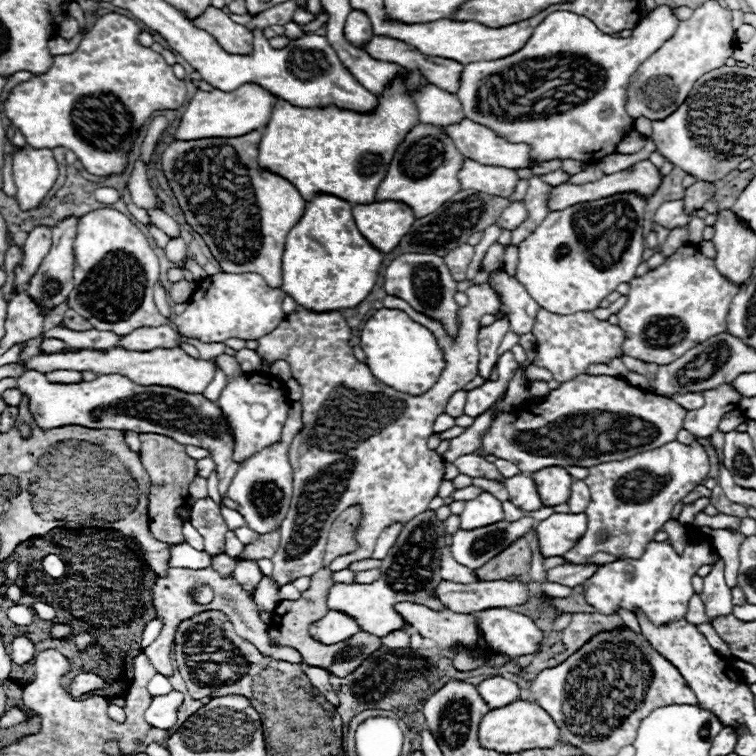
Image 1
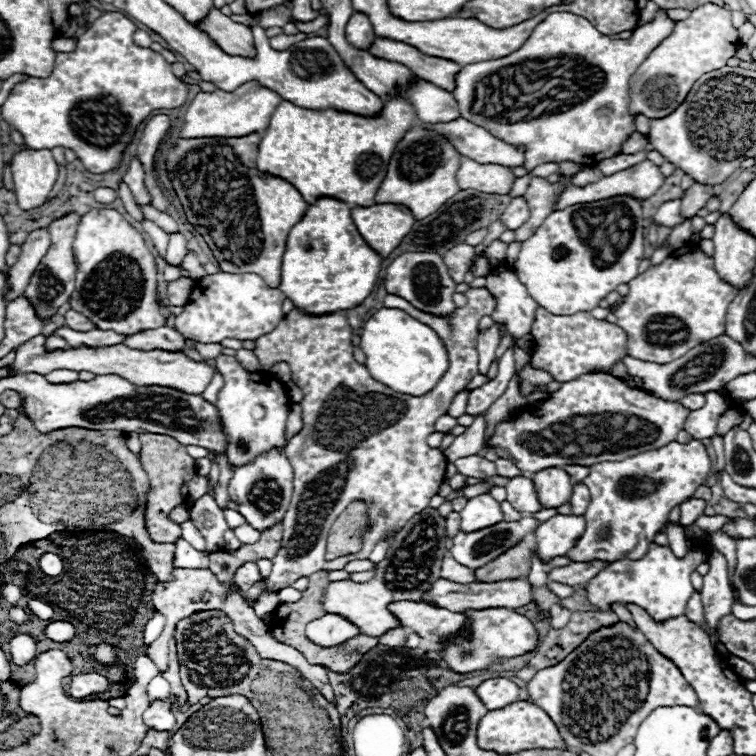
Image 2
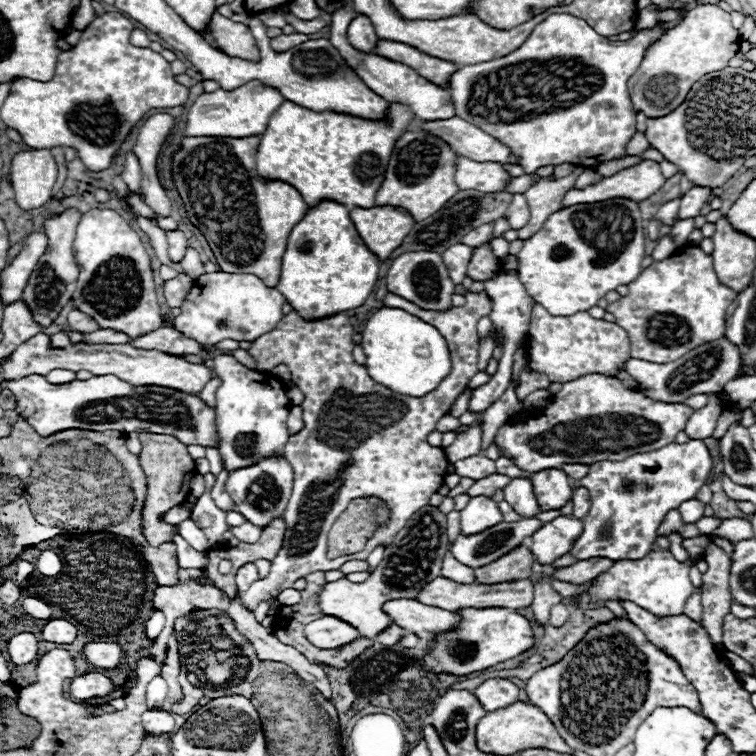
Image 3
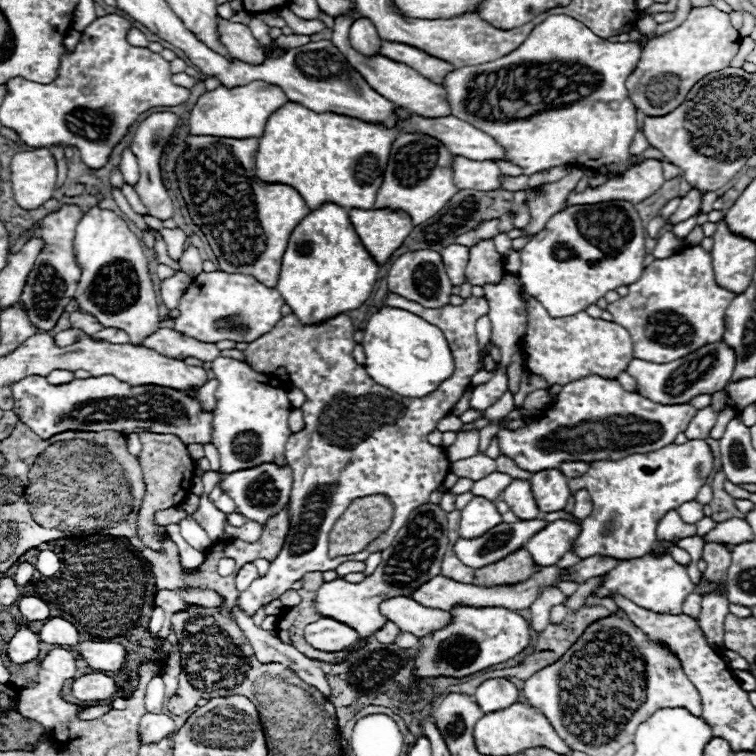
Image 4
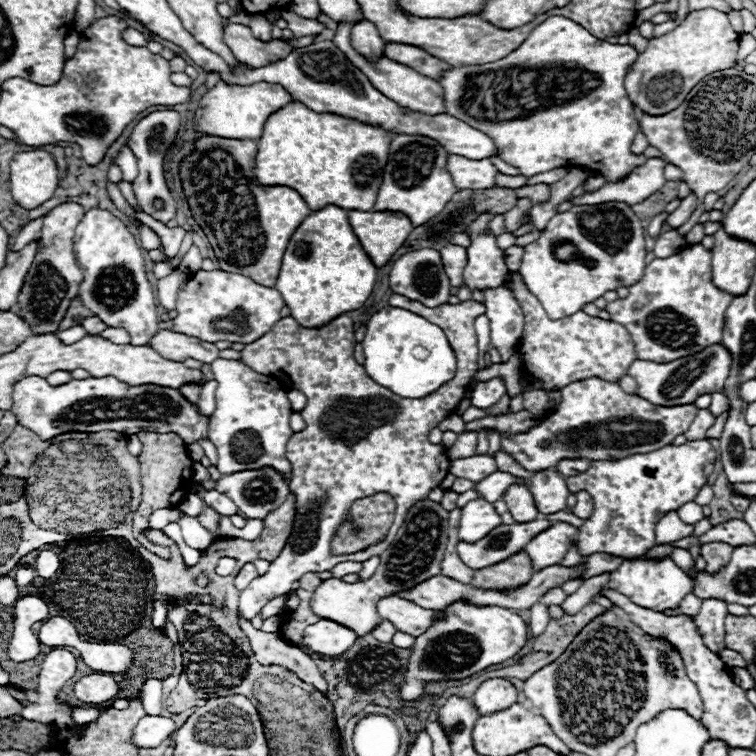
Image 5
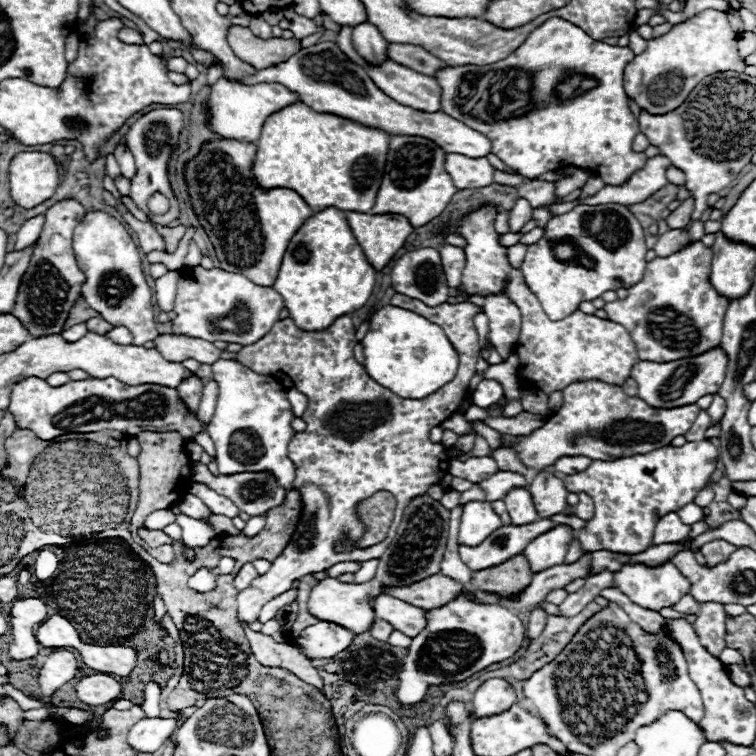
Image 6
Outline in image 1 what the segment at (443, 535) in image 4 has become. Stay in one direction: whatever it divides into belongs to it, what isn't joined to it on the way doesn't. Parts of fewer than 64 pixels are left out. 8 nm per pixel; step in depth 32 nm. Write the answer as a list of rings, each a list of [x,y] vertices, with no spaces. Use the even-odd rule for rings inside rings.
[[[424,510],[422,514],[414,516],[404,524],[394,546],[388,550],[388,556],[382,560],[380,578],[372,584],[336,582],[326,596],[328,610],[338,610],[352,616],[364,632],[370,632],[374,636],[386,636],[392,630],[406,628],[404,620],[392,610],[394,602],[420,602],[432,610],[442,610],[444,606],[436,598],[430,598],[430,590],[434,590],[434,586],[442,580],[440,558],[442,546],[446,544],[444,534],[444,522],[438,520],[434,510]]]

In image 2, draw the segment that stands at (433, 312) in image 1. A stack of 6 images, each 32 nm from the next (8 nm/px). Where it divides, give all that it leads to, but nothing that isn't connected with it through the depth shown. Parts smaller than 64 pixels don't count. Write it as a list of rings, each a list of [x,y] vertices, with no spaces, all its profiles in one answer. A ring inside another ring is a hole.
[[[406,252],[400,254],[386,270],[384,286],[388,294],[396,294],[400,298],[406,298],[412,306],[418,306],[418,310],[426,310],[432,314],[450,314],[454,310],[452,296],[456,292],[456,282],[450,278],[448,268],[440,254],[434,252]]]

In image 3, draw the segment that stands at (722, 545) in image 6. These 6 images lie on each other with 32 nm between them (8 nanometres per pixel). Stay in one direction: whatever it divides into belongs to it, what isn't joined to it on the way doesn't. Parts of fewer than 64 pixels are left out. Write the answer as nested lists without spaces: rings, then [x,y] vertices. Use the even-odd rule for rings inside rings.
[[[708,544],[704,548],[702,558],[708,562],[708,570],[702,574],[702,628],[706,630],[710,642],[720,648],[722,646],[722,618],[730,614],[730,590],[728,590],[728,570],[730,556],[718,548],[716,544]]]

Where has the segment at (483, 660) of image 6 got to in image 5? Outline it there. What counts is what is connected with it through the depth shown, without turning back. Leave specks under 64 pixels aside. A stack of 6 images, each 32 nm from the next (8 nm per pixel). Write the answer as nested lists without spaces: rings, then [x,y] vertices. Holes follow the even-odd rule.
[[[464,600],[452,602],[440,610],[442,616],[420,636],[412,646],[410,662],[400,688],[400,698],[410,702],[424,694],[426,682],[462,680],[492,664],[500,664],[520,652],[528,640],[526,622],[512,610],[500,606],[476,606]]]

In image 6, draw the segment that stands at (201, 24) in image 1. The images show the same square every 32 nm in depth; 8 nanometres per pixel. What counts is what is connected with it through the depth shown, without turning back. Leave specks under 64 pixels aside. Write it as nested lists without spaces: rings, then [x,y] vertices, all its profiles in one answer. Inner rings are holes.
[[[242,26],[230,28],[228,42],[234,54],[238,54],[238,58],[242,58],[244,62],[250,62],[256,70],[286,62],[292,54],[296,54],[302,48],[300,40],[296,38],[262,40],[262,38],[256,38],[248,28],[242,28]]]

